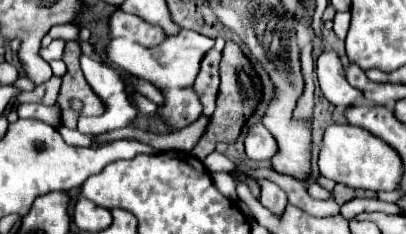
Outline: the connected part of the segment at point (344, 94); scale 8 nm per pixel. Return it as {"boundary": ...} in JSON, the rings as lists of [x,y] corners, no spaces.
{"boundary":[[[326,49],[318,57],[318,81],[324,97],[336,105],[336,107],[350,107],[356,103],[356,99],[362,95],[358,89],[354,89],[346,77],[340,63],[340,57],[334,49]]]}

